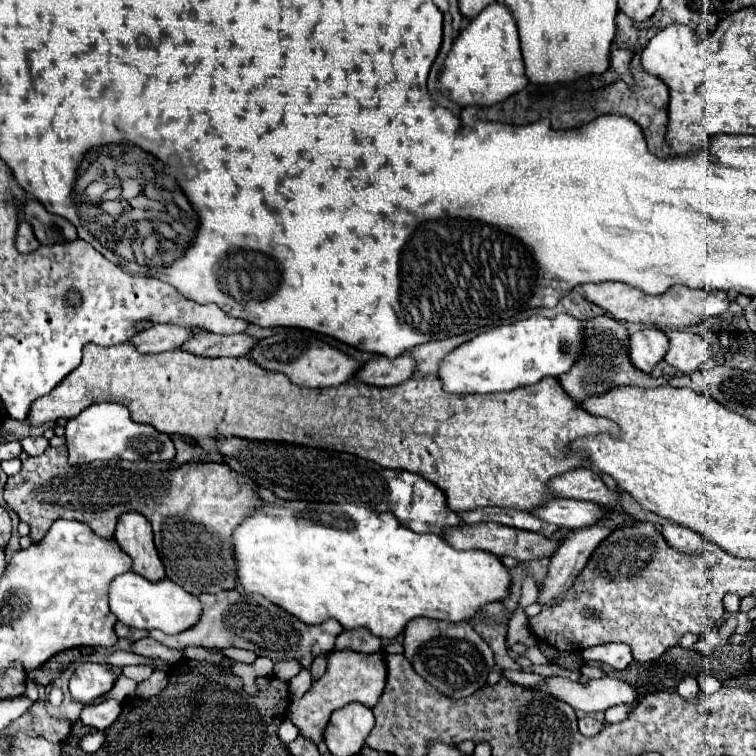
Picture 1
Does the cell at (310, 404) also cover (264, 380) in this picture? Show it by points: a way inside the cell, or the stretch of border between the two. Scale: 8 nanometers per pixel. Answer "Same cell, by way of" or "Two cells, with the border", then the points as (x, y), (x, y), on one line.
Same cell, by way of (283, 391)

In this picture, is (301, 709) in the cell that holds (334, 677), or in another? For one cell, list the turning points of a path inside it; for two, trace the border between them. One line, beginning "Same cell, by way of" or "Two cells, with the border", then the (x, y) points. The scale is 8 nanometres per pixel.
Same cell, by way of (318, 694)

